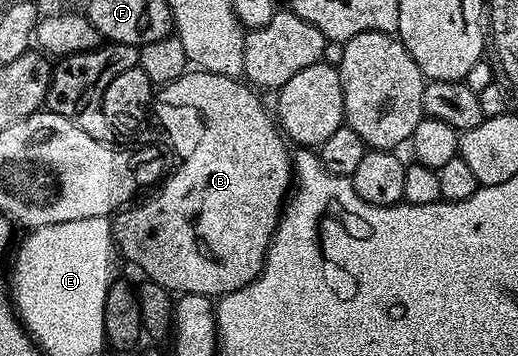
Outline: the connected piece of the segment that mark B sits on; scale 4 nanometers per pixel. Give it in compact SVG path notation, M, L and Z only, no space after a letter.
M188 70L183 73L181 78L177 78L171 84L162 85L158 89L157 99L153 104L153 112L159 115L159 120L167 124L167 136L171 139L171 144L179 148L183 156L183 165L175 173L168 175L162 181L159 193L152 200L147 200L144 204L139 204L136 208L127 206L114 217L113 227L115 242L118 251L127 260L139 264L139 268L144 272L146 279L153 284L160 284L166 288L168 293L182 294L201 294L218 298L243 288L247 284L253 283L260 272L263 271L263 263L267 261L267 247L271 244L271 236L275 233L275 225L283 214L285 207L285 197L288 195L287 187L293 184L293 156L289 149L288 141L285 139L282 131L277 127L272 113L263 109L263 104L259 101L260 93L252 85L244 82L242 79L233 76L222 76L216 72L205 72L202 70Z

